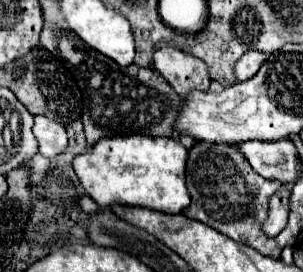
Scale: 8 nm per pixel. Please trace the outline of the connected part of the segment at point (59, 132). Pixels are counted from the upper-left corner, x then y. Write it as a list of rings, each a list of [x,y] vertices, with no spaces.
[[[34,116],[34,136],[38,140],[38,150],[46,158],[54,158],[68,146],[66,128],[60,122],[48,120],[46,116]]]

